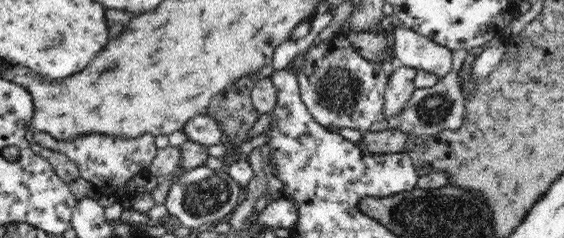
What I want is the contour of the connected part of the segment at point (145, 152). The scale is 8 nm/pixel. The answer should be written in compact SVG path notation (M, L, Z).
M32 133L31 142L35 142L35 144L39 144L48 150L66 153L66 156L76 163L81 178L92 182L101 196L113 195L119 201L132 199L136 196L136 194L128 191L124 184L136 174L150 175L147 166L152 164L157 153L154 136L151 134L144 134L140 138L130 138L130 140L104 136L103 134L86 134L86 136L78 136L78 138L70 140L68 144L62 144L62 142L56 142L49 134Z

